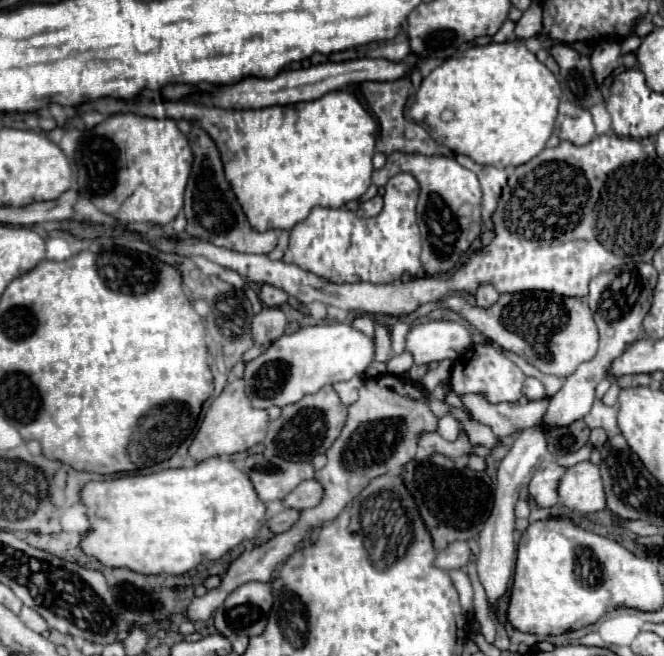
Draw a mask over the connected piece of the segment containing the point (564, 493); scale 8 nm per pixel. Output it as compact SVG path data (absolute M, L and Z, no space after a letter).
M588 460L570 466L558 484L558 496L566 508L582 514L604 510L606 498L598 466Z

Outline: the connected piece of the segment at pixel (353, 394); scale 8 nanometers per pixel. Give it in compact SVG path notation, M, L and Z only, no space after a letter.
M356 376L356 378L348 380L348 382L336 382L336 384L334 384L334 390L338 392L342 404L350 406L350 404L356 402L356 398L358 398L358 388L360 388L360 386L362 386L362 376Z

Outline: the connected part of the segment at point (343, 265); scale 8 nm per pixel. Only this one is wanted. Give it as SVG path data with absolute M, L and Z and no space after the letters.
M400 172L392 176L386 184L384 194L384 210L374 218L360 218L356 212L348 208L322 208L316 206L310 216L302 222L298 222L290 230L290 246L284 252L284 262L296 264L304 270L314 272L316 276L334 282L334 284L356 284L356 282L370 282L370 284L390 284L400 280L404 274L410 274L412 278L424 278L426 270L422 266L420 254L422 254L422 242L420 242L420 230L416 222L416 202L418 202L420 186L416 178L408 172Z

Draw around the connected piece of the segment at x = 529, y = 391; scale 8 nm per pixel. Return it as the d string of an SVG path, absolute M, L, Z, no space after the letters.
M526 378L522 392L524 392L524 396L526 396L528 400L540 400L540 398L546 398L546 392L544 392L542 382L536 380L536 378Z

